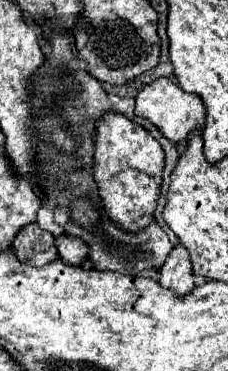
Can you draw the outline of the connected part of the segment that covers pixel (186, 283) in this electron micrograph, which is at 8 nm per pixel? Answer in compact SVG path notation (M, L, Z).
M176 245L160 269L160 285L172 289L178 297L184 297L194 287L194 271L190 265L190 255L182 245Z

